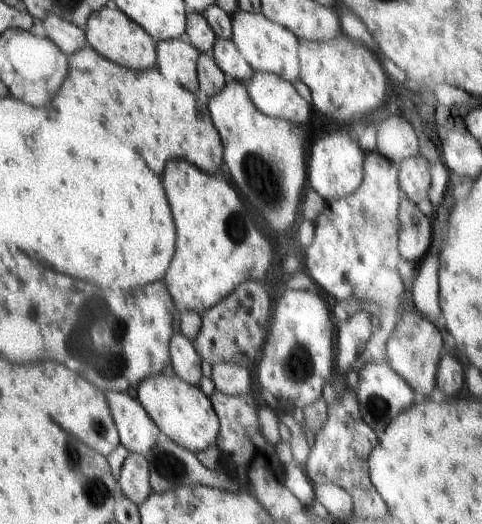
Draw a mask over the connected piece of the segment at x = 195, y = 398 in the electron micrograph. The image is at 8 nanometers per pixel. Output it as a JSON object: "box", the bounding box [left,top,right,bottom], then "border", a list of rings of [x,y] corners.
{"box":[136,373,220,453],"border":[[[160,373],[139,382],[136,394],[138,402],[152,422],[176,444],[197,453],[217,442],[220,434],[219,418],[209,396],[201,388],[180,380],[178,376],[165,376]]]}

